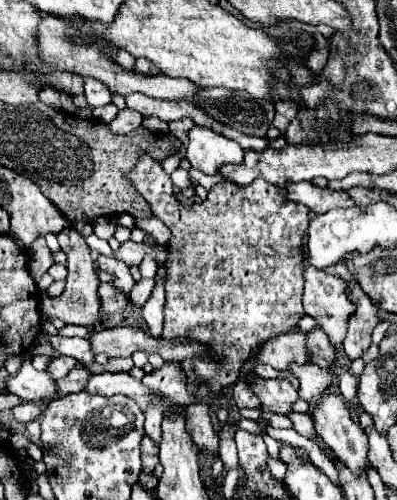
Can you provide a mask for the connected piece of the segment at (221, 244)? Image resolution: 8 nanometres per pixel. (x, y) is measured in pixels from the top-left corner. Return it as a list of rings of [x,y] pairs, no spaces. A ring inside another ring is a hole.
[[[142,154],[138,158],[138,162],[134,164],[134,168],[126,174],[126,178],[134,184],[134,188],[146,198],[146,202],[150,204],[152,208],[152,214],[156,218],[160,218],[172,232],[172,238],[170,238],[170,244],[168,244],[168,252],[170,252],[170,258],[166,260],[166,266],[168,266],[168,280],[166,280],[166,306],[164,306],[164,338],[176,338],[176,336],[186,336],[186,338],[194,338],[194,340],[200,340],[200,342],[206,342],[208,346],[212,346],[212,354],[222,358],[220,362],[212,360],[212,358],[194,358],[194,360],[184,360],[182,362],[182,368],[184,372],[188,374],[190,380],[204,380],[210,384],[212,390],[220,390],[222,386],[230,386],[238,380],[240,376],[240,368],[242,364],[252,358],[252,354],[270,338],[274,336],[280,336],[284,332],[290,332],[296,328],[298,320],[304,316],[304,308],[302,308],[302,288],[304,288],[304,270],[302,270],[302,260],[304,260],[304,236],[306,236],[306,228],[308,228],[308,222],[310,222],[310,208],[306,208],[304,204],[294,204],[294,202],[288,202],[284,198],[284,190],[278,190],[278,186],[272,186],[264,180],[256,180],[248,186],[238,186],[238,184],[232,184],[232,182],[218,182],[216,186],[210,188],[206,200],[202,202],[196,202],[192,206],[184,206],[182,202],[178,202],[176,196],[172,196],[172,180],[170,180],[170,174],[166,174],[162,170],[162,164],[158,160],[154,160],[150,154]]]

